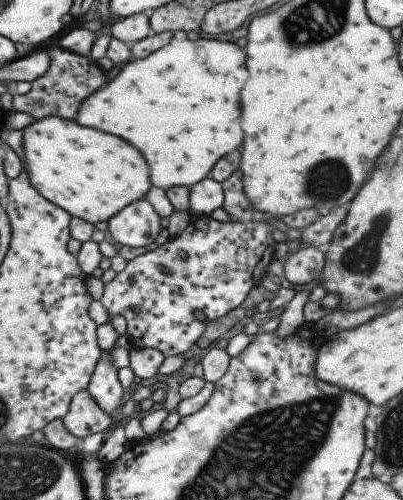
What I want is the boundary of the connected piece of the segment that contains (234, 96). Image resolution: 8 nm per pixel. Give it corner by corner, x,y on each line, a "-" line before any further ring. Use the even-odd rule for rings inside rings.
173,39
167,47
149,57
127,62
112,81
85,100
75,120
81,125
125,137
125,141
137,146
148,159
154,186
165,191
177,186
189,187
207,177
219,157
241,145
243,131
239,127
239,91
245,79
245,53
233,42

